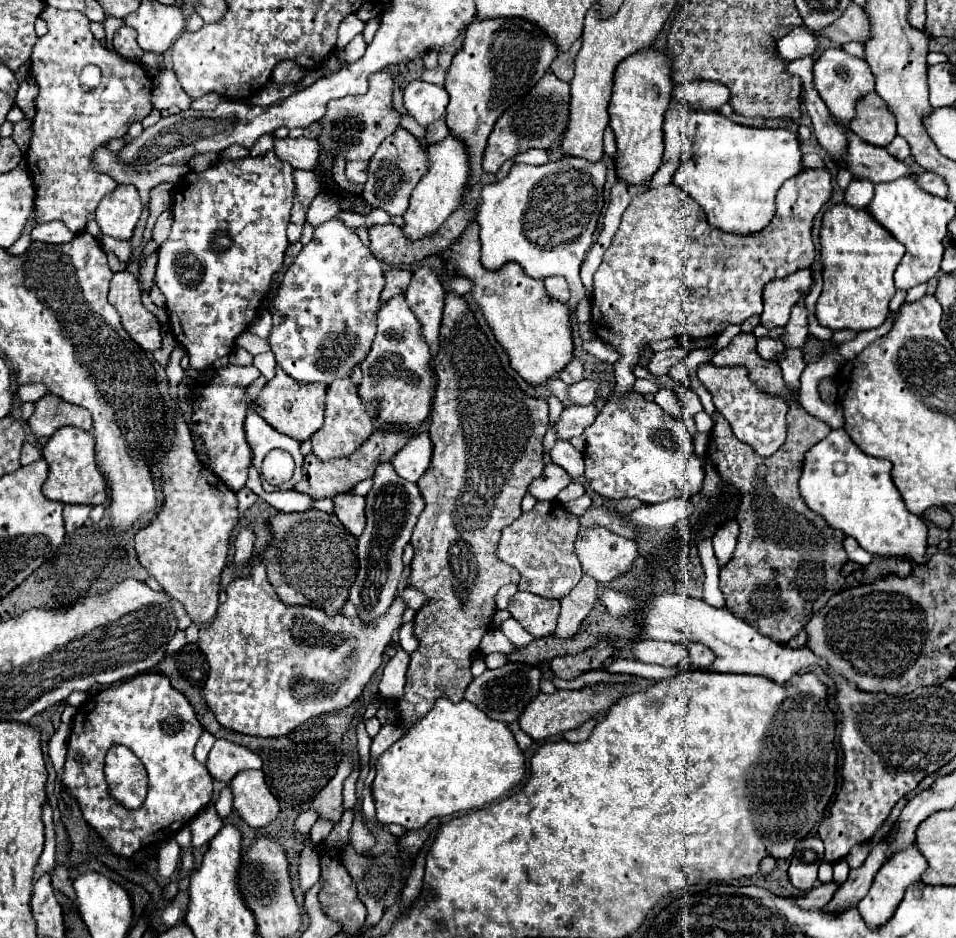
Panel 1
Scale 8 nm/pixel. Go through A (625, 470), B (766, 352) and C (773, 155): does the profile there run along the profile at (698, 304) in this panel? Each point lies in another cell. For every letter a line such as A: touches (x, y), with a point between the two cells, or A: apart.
A: touches (622, 394)
B: apart
C: touches (735, 232)

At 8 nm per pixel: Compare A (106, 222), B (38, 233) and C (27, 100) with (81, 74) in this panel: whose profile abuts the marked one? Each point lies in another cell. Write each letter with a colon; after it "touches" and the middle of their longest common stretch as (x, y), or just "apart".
A: touches (101, 199)
B: touches (59, 221)
C: touches (36, 93)

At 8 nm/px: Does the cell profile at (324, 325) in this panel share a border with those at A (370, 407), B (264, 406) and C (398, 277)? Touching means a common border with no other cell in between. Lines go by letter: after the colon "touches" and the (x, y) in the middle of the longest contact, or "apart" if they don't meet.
A: touches (338, 377)
B: touches (297, 380)
C: touches (383, 288)

